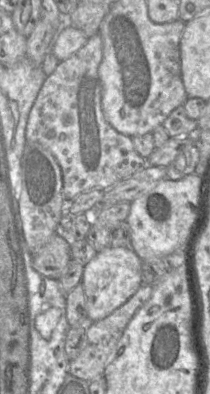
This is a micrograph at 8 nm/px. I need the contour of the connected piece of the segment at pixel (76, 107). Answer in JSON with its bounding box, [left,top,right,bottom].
[26,32,148,200]

